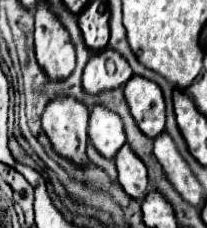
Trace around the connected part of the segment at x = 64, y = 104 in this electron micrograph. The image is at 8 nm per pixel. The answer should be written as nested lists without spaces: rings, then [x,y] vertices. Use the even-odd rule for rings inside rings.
[[[59,97],[47,105],[41,121],[57,155],[79,167],[89,163],[85,155],[89,113],[83,103],[71,97]]]

